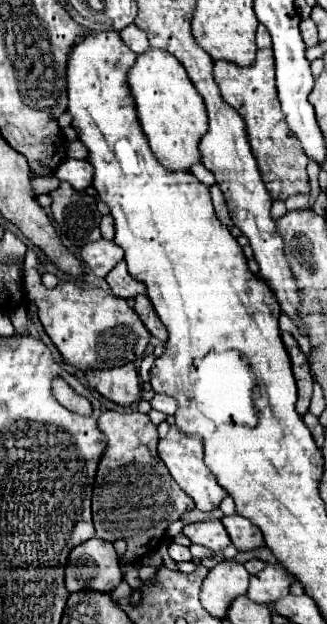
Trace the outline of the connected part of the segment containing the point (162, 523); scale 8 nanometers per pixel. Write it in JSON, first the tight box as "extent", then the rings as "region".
{"extent":[93,412,195,564],"region":[[[103,412],[99,428],[107,438],[103,460],[99,462],[95,486],[93,486],[93,522],[97,538],[115,542],[125,540],[127,552],[123,560],[127,564],[141,556],[155,552],[165,538],[169,522],[179,520],[187,510],[195,508],[195,502],[179,488],[171,478],[167,466],[157,454],[157,426],[141,412]]]}

